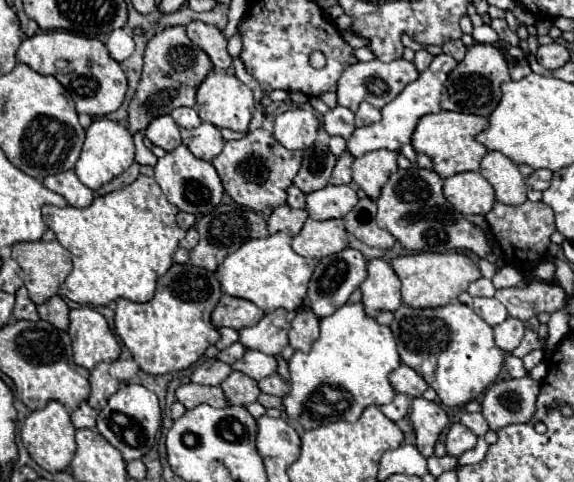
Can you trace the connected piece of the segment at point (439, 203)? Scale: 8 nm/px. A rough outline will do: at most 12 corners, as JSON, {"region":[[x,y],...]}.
{"region":[[436,171],[392,173],[376,223],[408,251],[490,255]]}

